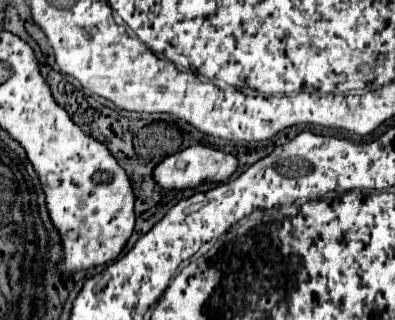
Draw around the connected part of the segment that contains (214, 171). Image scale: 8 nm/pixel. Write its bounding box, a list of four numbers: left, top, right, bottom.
[154,145,238,189]

